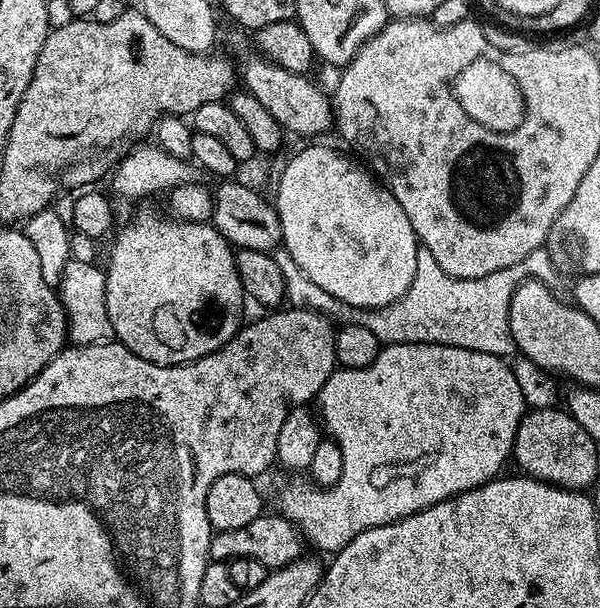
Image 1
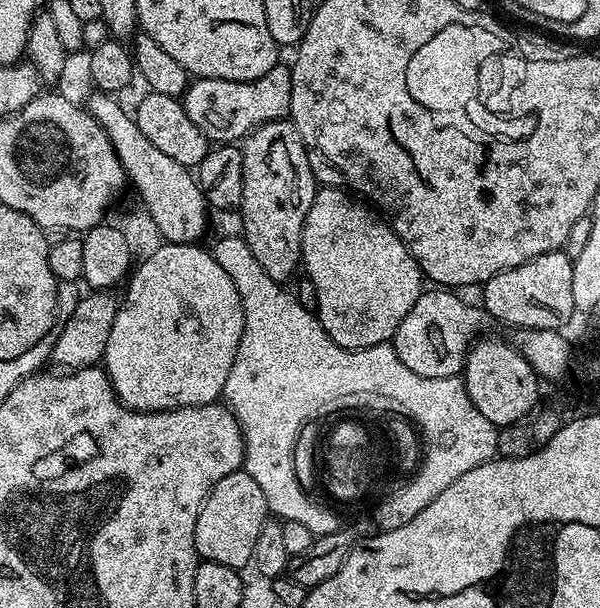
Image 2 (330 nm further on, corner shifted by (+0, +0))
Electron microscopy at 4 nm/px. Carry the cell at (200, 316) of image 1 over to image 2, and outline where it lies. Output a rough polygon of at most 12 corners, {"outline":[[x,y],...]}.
{"outline":[[164,242],[102,367],[136,412],[215,404],[242,298],[207,247]]}

